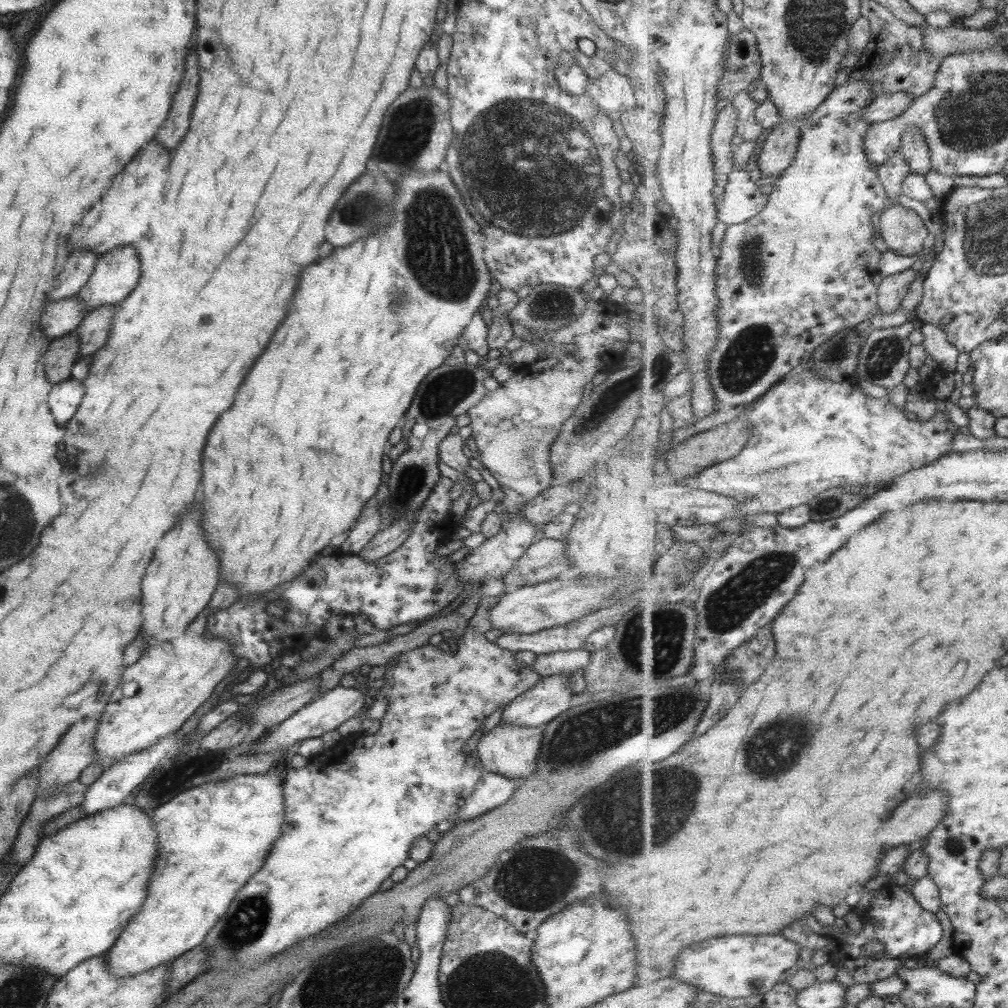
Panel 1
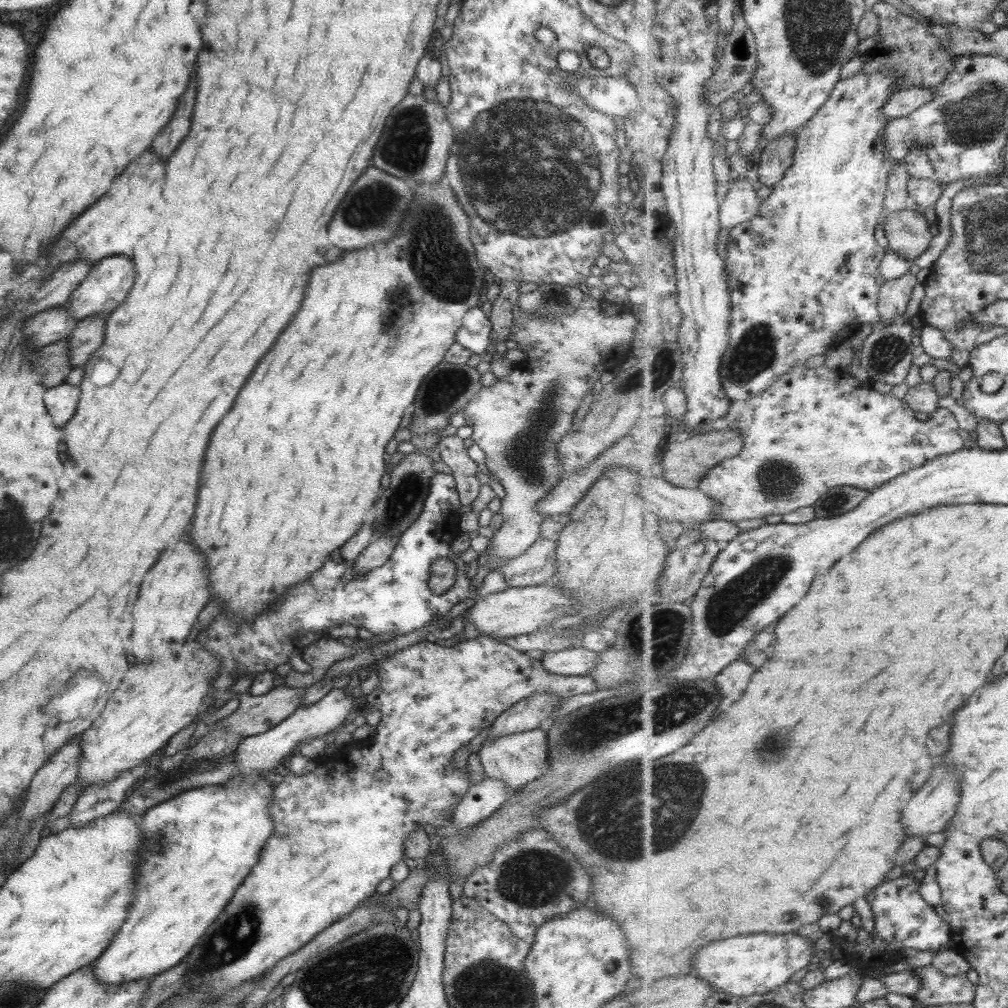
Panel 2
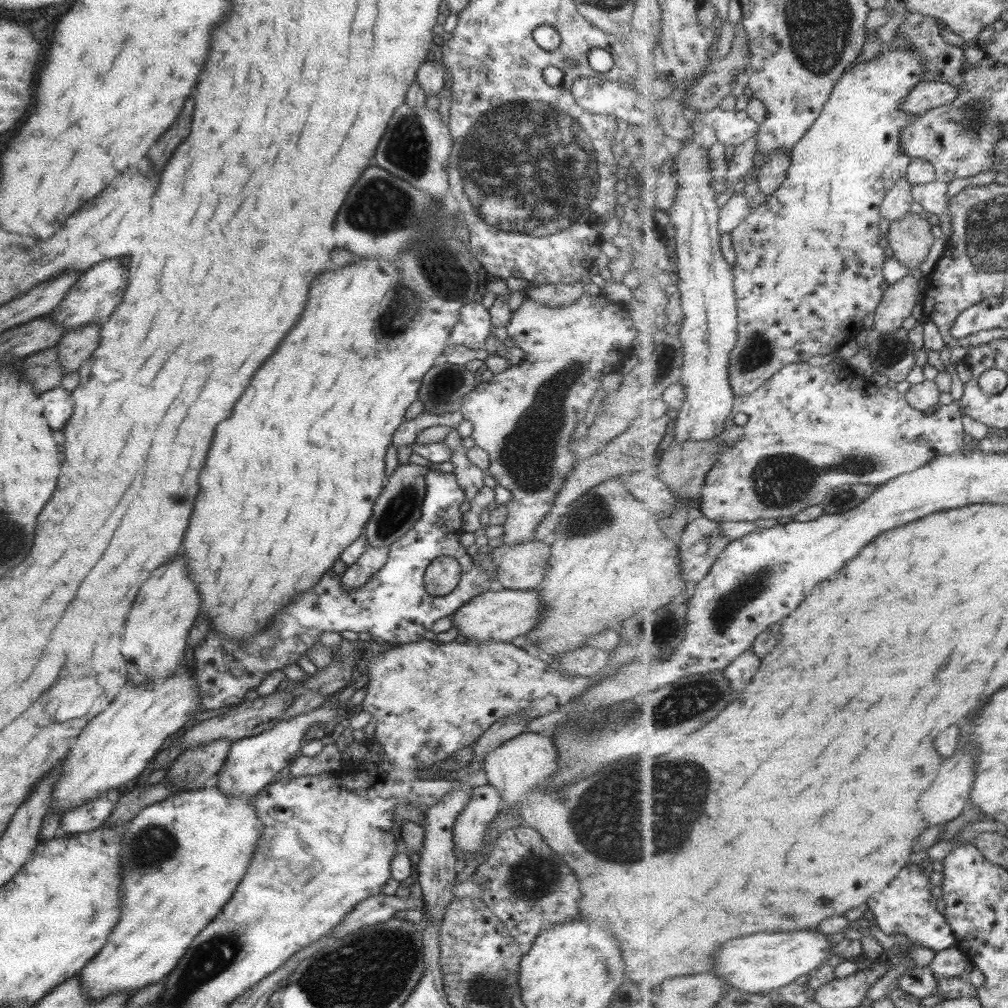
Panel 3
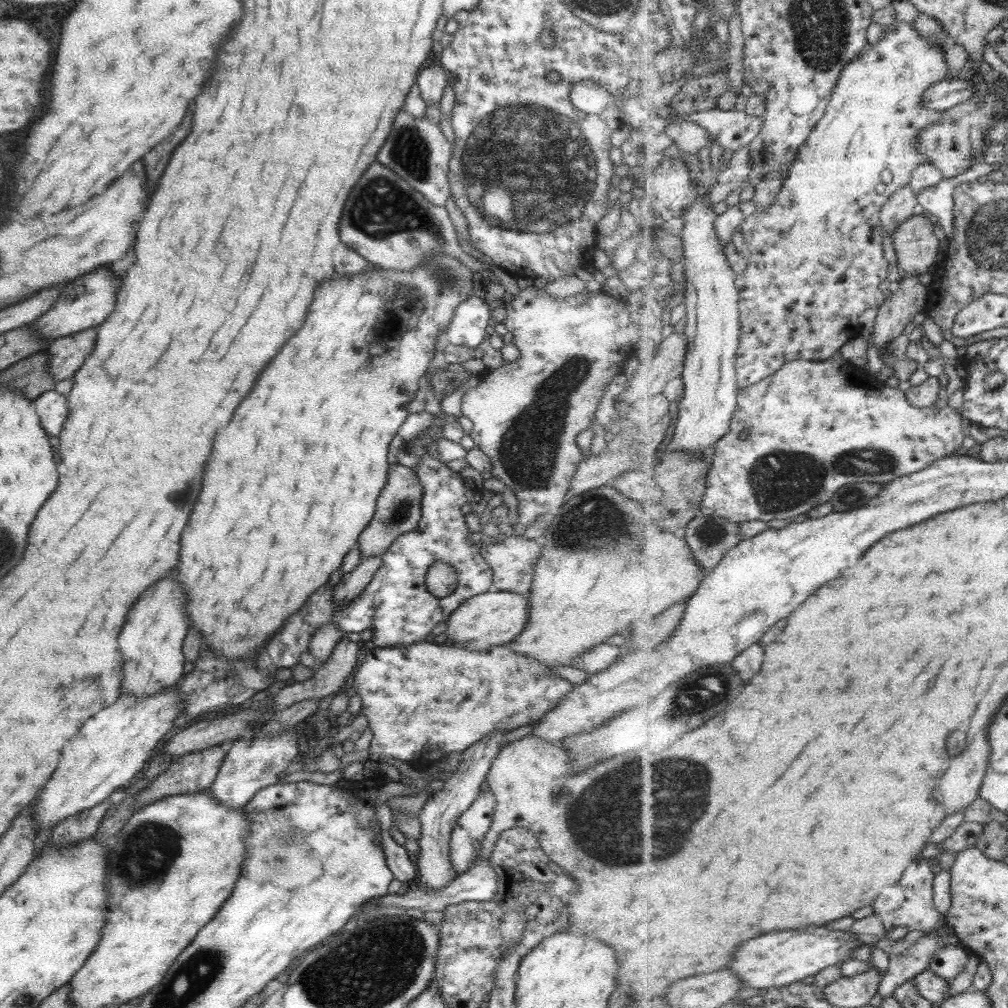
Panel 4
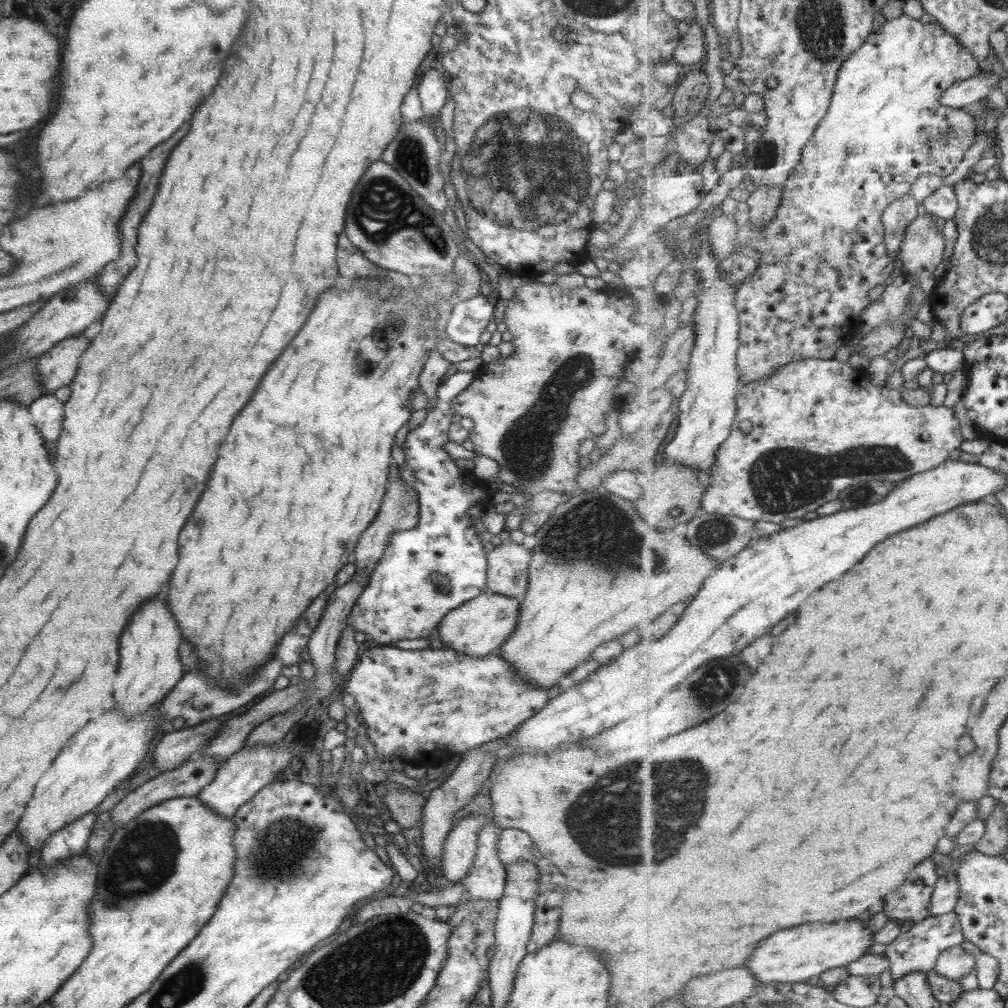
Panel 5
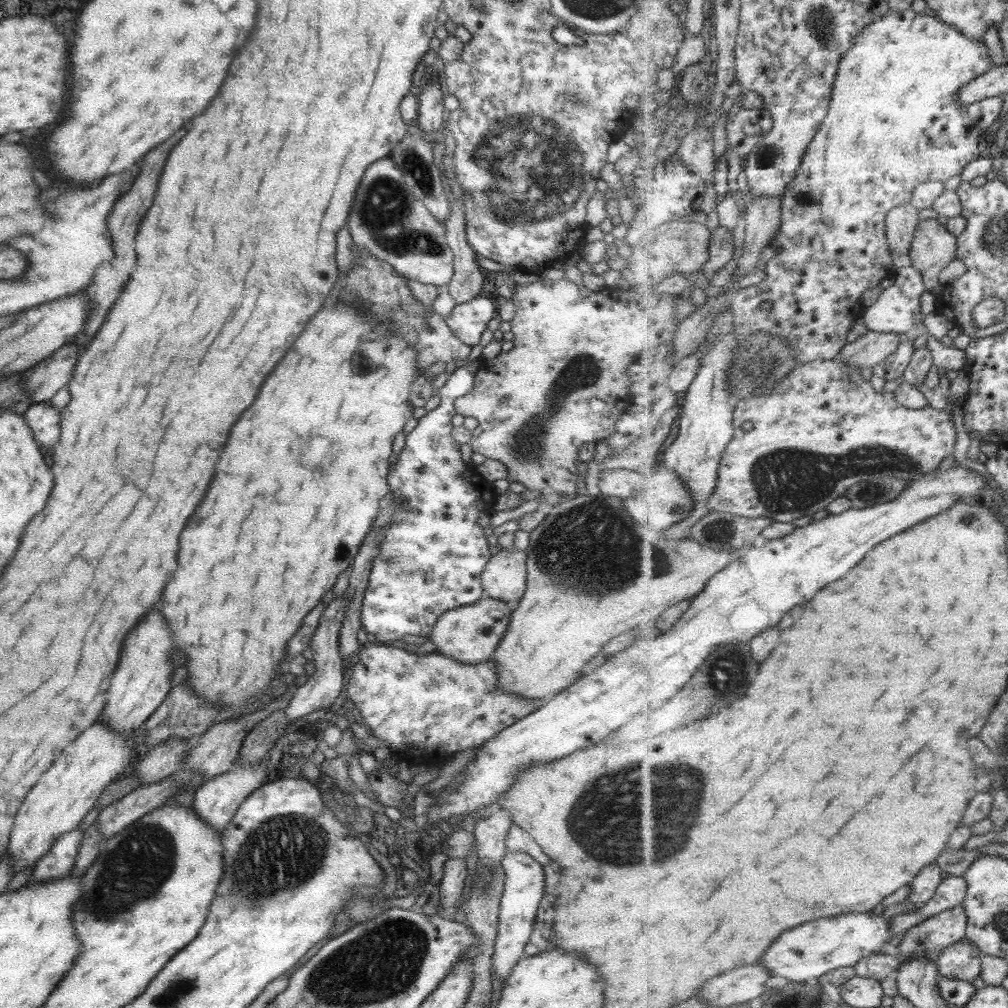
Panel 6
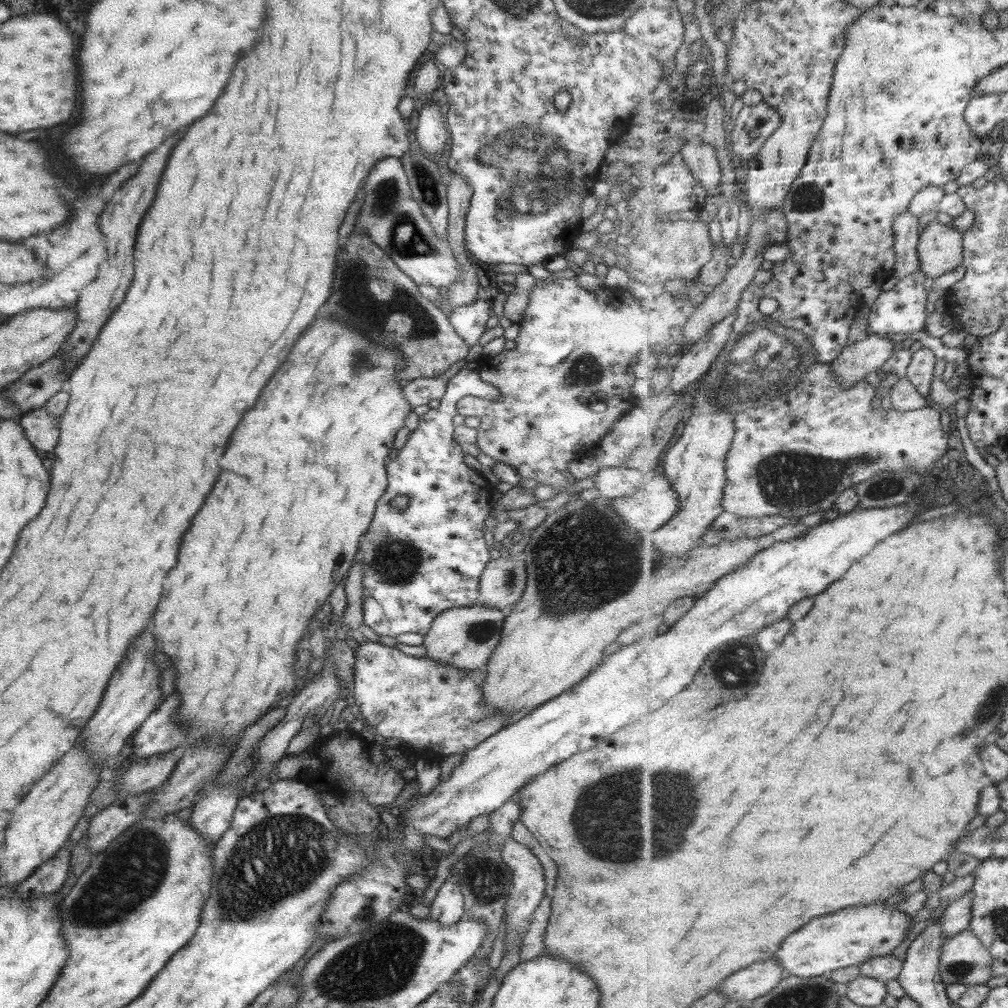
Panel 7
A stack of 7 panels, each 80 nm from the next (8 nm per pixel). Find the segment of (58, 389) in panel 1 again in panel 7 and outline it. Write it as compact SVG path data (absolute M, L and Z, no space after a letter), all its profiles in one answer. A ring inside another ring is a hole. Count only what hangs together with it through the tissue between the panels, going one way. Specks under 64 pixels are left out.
M35 408L35 410L21 415L17 422L21 425L25 438L33 449L49 452L57 445L58 425L45 408Z

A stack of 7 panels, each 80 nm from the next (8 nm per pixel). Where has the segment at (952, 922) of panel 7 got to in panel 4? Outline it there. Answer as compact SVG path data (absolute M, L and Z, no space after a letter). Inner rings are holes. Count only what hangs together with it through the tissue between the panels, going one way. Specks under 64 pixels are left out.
M943 918L943 927L941 927L939 933L927 934L921 931L909 931L900 940L879 940L875 946L889 956L888 970L884 973L884 978L880 982L879 995L882 998L893 996L898 986L930 968L930 962L934 959L935 953L939 953L941 949L949 948L949 946L960 946L960 942L955 929L947 923L947 918Z

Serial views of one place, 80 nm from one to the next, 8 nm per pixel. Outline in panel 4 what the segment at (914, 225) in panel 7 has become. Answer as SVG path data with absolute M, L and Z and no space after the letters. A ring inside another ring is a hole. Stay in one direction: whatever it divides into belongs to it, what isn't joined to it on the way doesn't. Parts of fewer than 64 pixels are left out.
M910 187L895 192L885 203L883 210L880 212L880 219L891 240L894 239L894 230L915 214L917 203L918 195Z

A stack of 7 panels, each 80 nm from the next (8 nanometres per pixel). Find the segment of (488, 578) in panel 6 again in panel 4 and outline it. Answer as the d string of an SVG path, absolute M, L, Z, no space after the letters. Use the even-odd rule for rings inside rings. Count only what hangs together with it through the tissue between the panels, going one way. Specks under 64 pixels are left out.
M523 536L505 537L499 543L479 547L481 558L492 572L491 591L514 592L525 597L531 588L540 542Z

